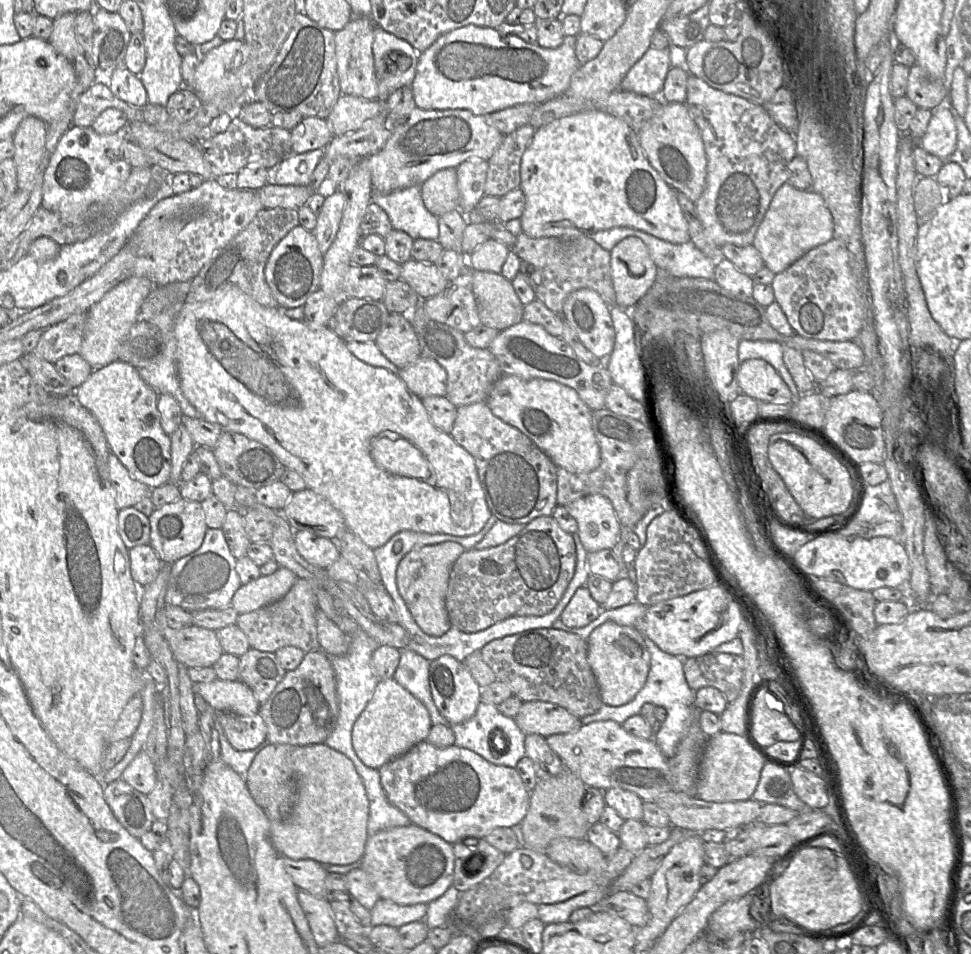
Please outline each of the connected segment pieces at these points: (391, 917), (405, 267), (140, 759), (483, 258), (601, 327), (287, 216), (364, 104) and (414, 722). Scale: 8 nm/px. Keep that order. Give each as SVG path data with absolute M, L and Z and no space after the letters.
M379 898L369 911L371 926L384 924L399 928L413 921L424 920L427 903L402 905L389 899Z
M413 258L402 264L400 279L407 282L421 300L441 293L450 282L435 264L416 261Z
M141 750L123 770L121 780L138 792L148 795L157 782L156 766L145 750Z
M488 239L467 256L468 267L478 271L500 274L511 247L504 243Z
M589 288L573 291L563 304L562 317L576 331L583 345L602 360L600 367L606 368L606 359L613 351L615 344L615 330L610 315L610 307L601 296Z
M274 207L260 210L249 225L216 251L191 280L184 303L203 302L213 298L226 287L237 286L262 306L279 307L265 280L265 266L274 247L298 225L298 209Z
M342 94L334 104L327 121L334 136L359 129L363 123L380 113L382 99L365 99Z
M394 678L381 680L352 728L352 746L363 764L379 769L425 741L432 723L426 707Z

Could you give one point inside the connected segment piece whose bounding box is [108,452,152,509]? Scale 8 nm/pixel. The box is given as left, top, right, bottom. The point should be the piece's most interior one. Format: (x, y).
(128, 491)

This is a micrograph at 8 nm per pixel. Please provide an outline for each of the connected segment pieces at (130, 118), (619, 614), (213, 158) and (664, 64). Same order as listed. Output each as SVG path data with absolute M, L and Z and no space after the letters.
M98 80L81 95L74 111L72 125L90 127L94 120L108 108L122 111L128 124L143 121L142 108L133 107L120 100L112 93L105 80Z
M633 601L619 608L602 610L599 616L585 627L571 628L566 626L559 618L554 621L551 628L573 633L587 642L594 629L606 622L614 622L620 626L640 627L648 607Z
M233 118L227 129L202 142L195 142L203 157L210 163L215 178L238 173L249 165L262 165L275 171L286 157L293 154L291 131L275 126L254 128L240 118Z
M650 46L626 73L619 89L649 97L661 97L671 67L670 48L658 49Z

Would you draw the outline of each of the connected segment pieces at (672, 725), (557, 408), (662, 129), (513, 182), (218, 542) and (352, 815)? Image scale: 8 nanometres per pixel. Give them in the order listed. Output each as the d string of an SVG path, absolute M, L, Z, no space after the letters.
M645 637L645 643L650 652L650 669L645 685L634 699L622 706L607 706L603 704L596 713L585 716L580 720L582 725L606 720L613 720L619 724L623 724L629 717L639 714L641 707L645 703L649 702L656 706L663 706L667 710L667 718L662 723L659 732L654 736L654 740L663 754L667 758L672 758L677 752L679 742L686 734L693 721L695 691L693 691L687 683L682 658L662 651L648 637Z
M502 375L493 385L486 403L496 417L525 434L557 467L581 474L600 465L601 454L592 428L592 411L573 388L553 380Z
M663 102L637 132L649 163L661 178L696 202L706 185L707 156L700 130L685 103Z
M530 124L504 135L503 140L488 160L484 195L502 197L520 188L520 164L523 153L535 132Z
M208 528L197 550L170 565L165 603L179 606L191 613L230 607L235 591L242 585L235 570L236 560L230 552L222 529Z
M312 744L312 745L294 747L292 749L290 760L291 760L291 769L295 779L296 801L290 814L287 817L281 820L270 821L271 837L275 848L282 856L294 860L312 859L319 863L329 863L338 865L346 865L354 863L356 861L360 861L364 853L367 838L369 837L367 833L367 822L369 817L369 801L362 779L358 775L352 761L345 755L331 749L325 744Z

